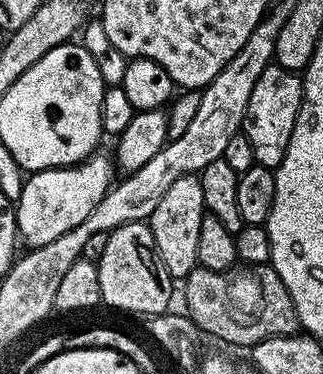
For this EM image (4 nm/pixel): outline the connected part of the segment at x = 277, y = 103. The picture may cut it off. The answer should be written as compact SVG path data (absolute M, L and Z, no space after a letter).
M278 64L269 65L257 81L253 94L249 97L248 114L244 118L242 134L253 144L255 165L278 171L285 160L285 152L289 152L289 140L293 140L293 128L297 128L297 116L301 116L303 107L303 78L294 70L286 70Z

